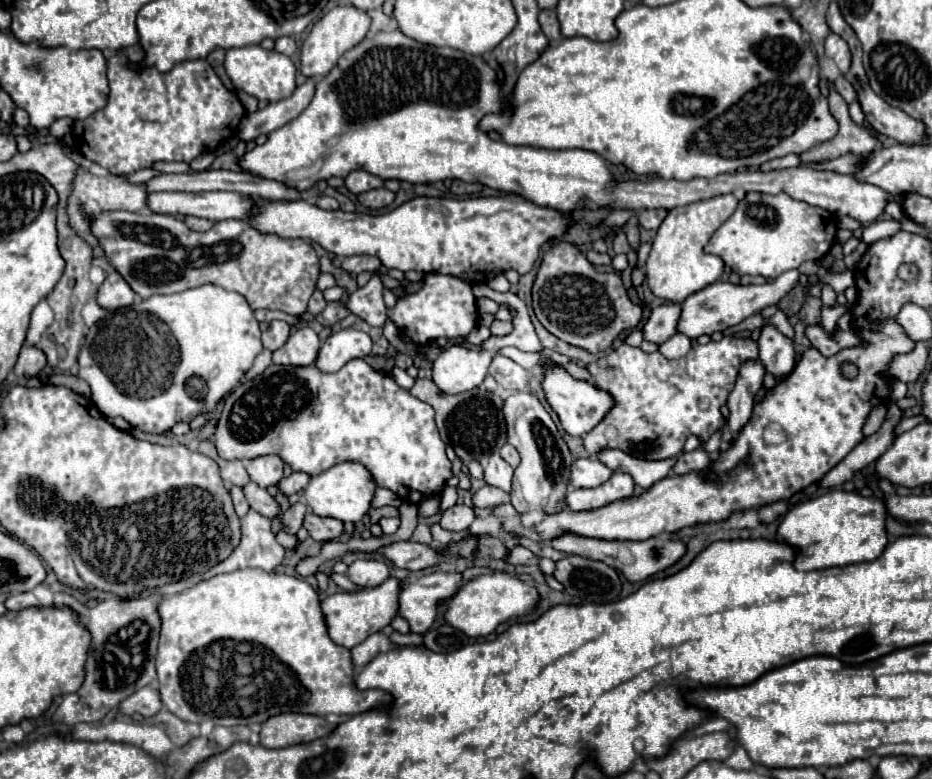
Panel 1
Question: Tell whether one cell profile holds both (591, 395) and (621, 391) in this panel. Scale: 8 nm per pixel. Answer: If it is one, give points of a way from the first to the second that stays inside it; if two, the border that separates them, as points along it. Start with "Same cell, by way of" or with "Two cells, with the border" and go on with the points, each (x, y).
Two cells, with the border (585, 434), (596, 428), (597, 424), (601, 423), (601, 420), (612, 411), (615, 405), (611, 394), (605, 389), (599, 388), (592, 381)

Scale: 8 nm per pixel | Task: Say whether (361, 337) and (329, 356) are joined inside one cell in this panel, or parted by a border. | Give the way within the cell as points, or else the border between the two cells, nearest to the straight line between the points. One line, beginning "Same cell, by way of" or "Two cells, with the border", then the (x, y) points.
Same cell, by way of (350, 337), (334, 351)

